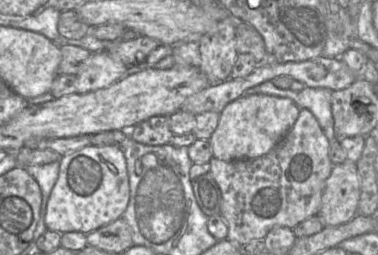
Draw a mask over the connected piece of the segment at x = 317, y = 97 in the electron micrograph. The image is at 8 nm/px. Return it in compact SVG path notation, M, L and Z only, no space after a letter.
M266 81L247 89L242 96L266 94L293 100L300 109L307 109L315 116L329 142L334 143L338 140L334 133L334 120L331 110L332 92L328 88L310 88L307 86L296 92L291 89L277 88L272 81Z

